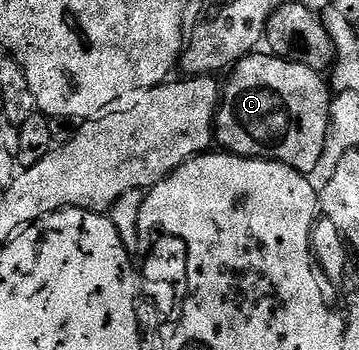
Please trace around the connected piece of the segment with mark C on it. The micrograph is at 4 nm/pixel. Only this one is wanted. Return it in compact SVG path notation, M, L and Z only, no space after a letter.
M260 51L252 52L250 55L241 58L240 61L236 61L230 72L226 74L226 76L228 75L227 82L222 82L222 148L226 150L226 152L234 153L237 157L257 157L264 161L280 161L289 167L293 167L297 171L311 169L311 166L315 165L316 159L322 160L329 148L329 134L331 132L331 118L333 116L333 110L331 110L331 97L333 98L332 90L329 88L328 82L325 80L322 72L311 70L309 67L302 66L301 63L276 57L267 51L263 51L263 53L259 52Z

